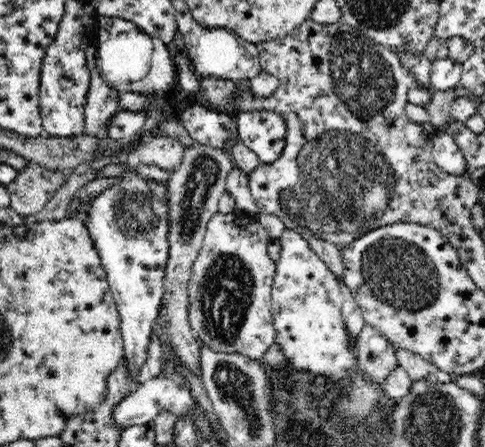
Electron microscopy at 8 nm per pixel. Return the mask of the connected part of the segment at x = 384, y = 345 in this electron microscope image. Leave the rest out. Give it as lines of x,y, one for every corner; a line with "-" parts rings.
365,326
365,330
357,336
357,362
365,374
383,384
385,378
399,368
397,346
379,330

